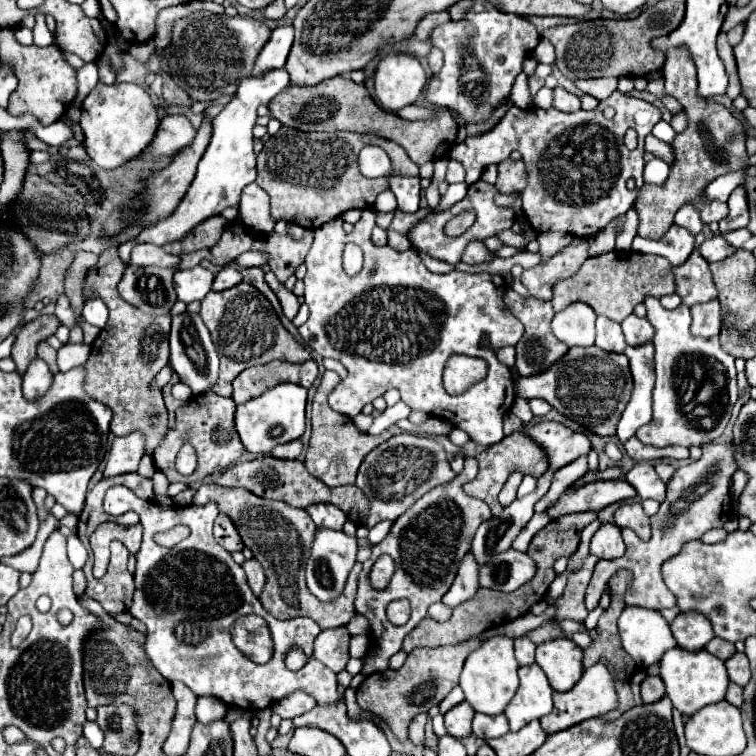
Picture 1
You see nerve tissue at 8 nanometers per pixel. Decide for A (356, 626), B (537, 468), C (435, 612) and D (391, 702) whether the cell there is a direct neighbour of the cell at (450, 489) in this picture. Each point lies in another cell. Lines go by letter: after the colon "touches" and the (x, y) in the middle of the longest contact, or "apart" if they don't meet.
A: touches (367, 619)
B: touches (473, 496)
C: touches (430, 605)
D: touches (377, 672)

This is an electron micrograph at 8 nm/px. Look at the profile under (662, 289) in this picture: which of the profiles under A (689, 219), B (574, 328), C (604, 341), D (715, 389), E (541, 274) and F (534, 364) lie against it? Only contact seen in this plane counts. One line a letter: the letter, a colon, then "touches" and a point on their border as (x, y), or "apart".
A: apart
B: touches (582, 302)
C: touches (610, 318)
D: touches (651, 296)
E: touches (567, 278)
F: touches (552, 306)

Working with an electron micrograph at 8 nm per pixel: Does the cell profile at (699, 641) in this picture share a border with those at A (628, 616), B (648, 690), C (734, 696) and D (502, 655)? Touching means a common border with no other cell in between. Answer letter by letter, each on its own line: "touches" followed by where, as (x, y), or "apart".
A: touches (672, 635)
B: apart
C: apart
D: apart

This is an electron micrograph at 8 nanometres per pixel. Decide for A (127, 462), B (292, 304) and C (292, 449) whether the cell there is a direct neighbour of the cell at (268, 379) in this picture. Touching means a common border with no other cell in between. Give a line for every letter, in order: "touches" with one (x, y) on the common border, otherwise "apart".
A: apart
B: apart
C: apart

